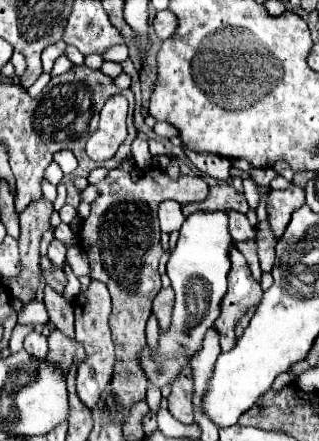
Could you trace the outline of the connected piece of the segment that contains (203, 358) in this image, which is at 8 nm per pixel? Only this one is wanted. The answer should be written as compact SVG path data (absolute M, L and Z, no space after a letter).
M209 329L205 333L205 337L203 337L201 349L191 359L191 369L193 369L193 379L195 379L193 403L199 403L201 391L205 391L205 383L209 381L209 375L213 373L213 363L217 361L219 353L221 353L221 349L219 349L219 335L217 335L215 329Z

